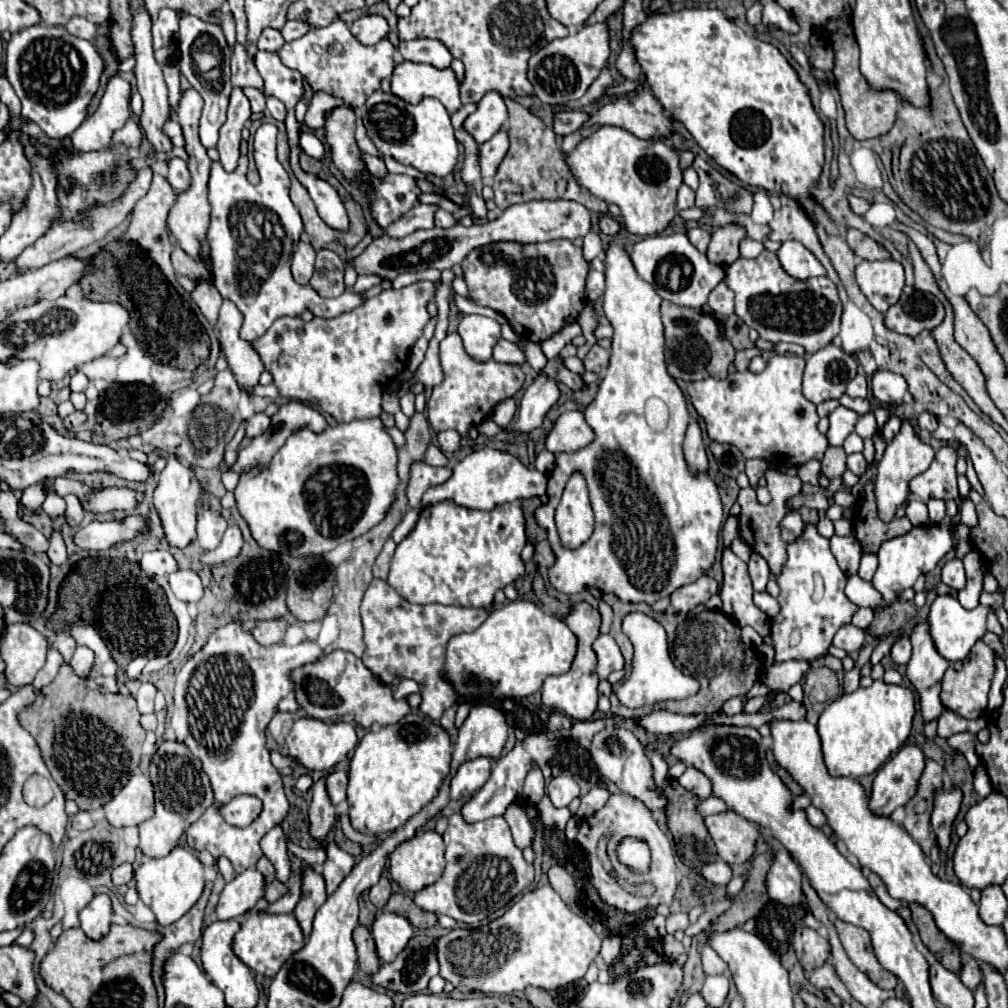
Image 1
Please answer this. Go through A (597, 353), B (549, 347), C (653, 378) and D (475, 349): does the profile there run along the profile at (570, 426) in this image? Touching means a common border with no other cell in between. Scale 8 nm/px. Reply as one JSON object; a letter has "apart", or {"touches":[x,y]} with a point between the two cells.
{"A":"apart","B":"apart","C":{"touches":[585,446]},"D":"apart"}

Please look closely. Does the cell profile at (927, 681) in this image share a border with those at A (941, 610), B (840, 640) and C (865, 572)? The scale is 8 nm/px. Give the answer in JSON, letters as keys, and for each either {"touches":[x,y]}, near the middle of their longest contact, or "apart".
{"A":{"touches":[935,646]},"B":"apart","C":"apart"}

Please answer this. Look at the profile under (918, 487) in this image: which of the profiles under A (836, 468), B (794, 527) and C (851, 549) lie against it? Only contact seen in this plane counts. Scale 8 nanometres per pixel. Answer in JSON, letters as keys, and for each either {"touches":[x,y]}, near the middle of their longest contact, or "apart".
{"A":"apart","B":"apart","C":"apart"}

